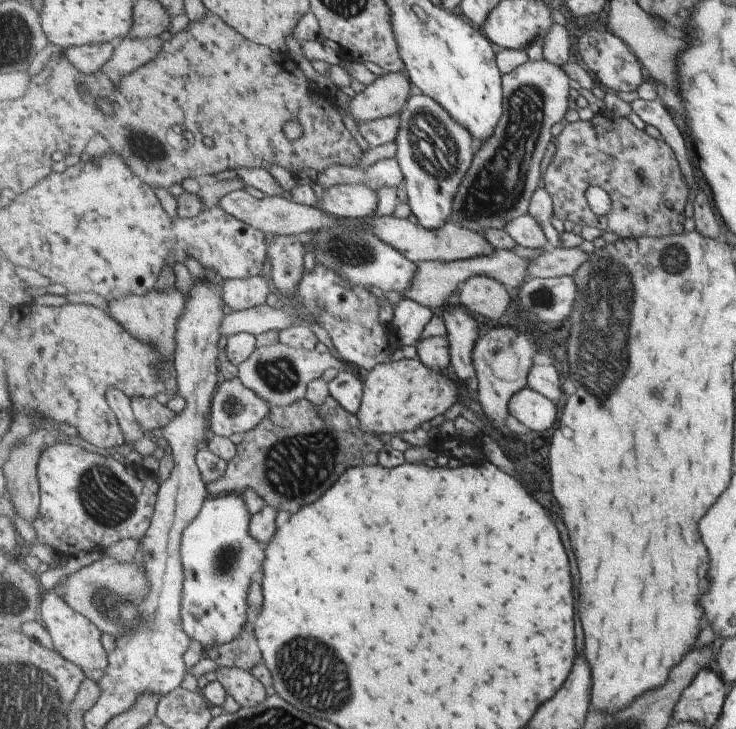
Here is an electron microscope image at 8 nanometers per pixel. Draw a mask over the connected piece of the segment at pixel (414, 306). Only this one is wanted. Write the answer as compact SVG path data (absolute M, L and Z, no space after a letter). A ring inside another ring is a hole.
M400 296L397 306L394 308L392 328L395 341L400 346L415 346L419 342L419 336L423 334L425 326L433 318L431 308L415 302L413 298Z

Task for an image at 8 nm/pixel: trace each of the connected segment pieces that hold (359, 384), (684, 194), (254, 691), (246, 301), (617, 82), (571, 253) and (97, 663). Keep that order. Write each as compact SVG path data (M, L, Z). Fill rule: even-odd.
M339 372L329 381L331 396L349 412L359 414L364 399L364 381L351 372Z
M607 110L588 121L563 123L563 130L555 139L555 146L554 157L542 175L543 189L551 194L553 200L554 217L561 221L569 220L582 227L588 225L601 231L615 232L622 238L633 240L683 234L685 204L689 202L691 190L675 151L665 139L652 138L644 129L637 128L628 116L619 117ZM589 186L600 186L609 192L613 200L613 212L609 212L609 216L599 217L592 211L586 198Z
M219 666L213 671L216 681L221 682L241 707L255 707L267 700L265 684L252 671L235 666Z
M265 260L265 271L259 276L252 276L243 279L226 279L225 302L233 311L242 311L253 308L254 306L264 305L267 296L274 291L271 283L271 271L273 265L271 260Z
M590 29L578 38L576 46L582 63L607 91L637 92L637 88L643 84L643 66L639 64L638 56L629 50L630 46L627 46L627 43L616 33Z
M579 247L547 248L540 256L531 260L529 275L532 277L574 277L591 254Z
M61 580L50 590L43 593L40 616L46 630L52 637L54 648L59 651L65 660L75 663L84 671L103 670L109 666L108 653L103 648L101 640L102 630L87 616L77 612L69 603L57 594L57 586Z

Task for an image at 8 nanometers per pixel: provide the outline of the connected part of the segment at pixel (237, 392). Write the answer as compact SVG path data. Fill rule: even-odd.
M237 375L220 384L212 400L211 426L217 435L244 435L257 428L272 410Z

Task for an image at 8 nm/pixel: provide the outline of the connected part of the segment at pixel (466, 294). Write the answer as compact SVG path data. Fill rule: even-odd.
M489 276L470 278L459 289L459 303L491 320L499 320L509 310L511 299L504 284Z

